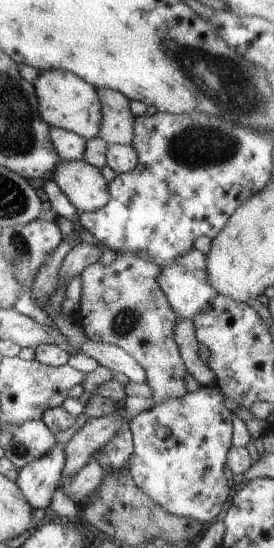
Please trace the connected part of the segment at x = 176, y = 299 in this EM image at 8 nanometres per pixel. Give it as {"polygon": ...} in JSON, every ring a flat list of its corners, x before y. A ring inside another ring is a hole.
{"polygon":[[197,248,188,251,184,257,180,257,176,263,170,263,166,267,160,267,160,277,158,285,162,288,168,303,175,310,177,317,182,319,194,319,210,301,216,297,216,289,208,281,208,271,206,271,206,254,200,252]]}

